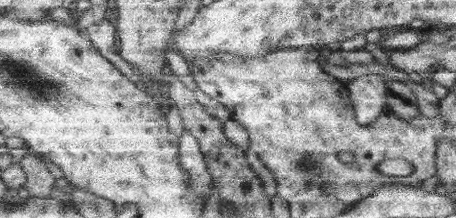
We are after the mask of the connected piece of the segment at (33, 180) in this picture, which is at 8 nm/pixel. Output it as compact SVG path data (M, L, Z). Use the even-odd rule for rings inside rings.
M32 151L21 161L29 175L29 182L26 188L30 191L32 197L50 197L54 187L56 187L56 177L48 169L47 162L48 158Z

